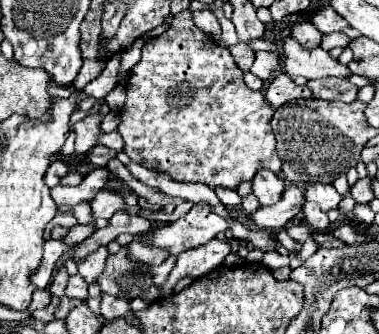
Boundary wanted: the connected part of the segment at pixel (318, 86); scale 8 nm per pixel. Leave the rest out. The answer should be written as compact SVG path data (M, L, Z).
M322 78L308 82L308 88L314 92L314 98L322 100L342 100L354 102L358 88L346 78Z

